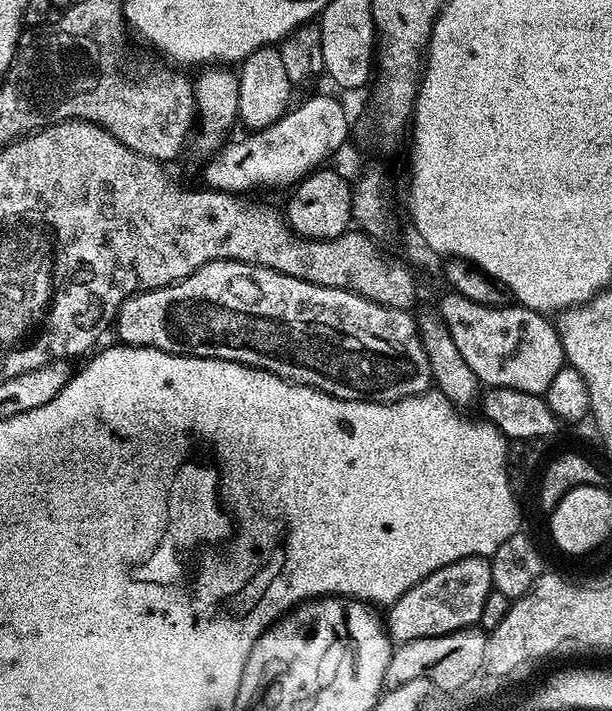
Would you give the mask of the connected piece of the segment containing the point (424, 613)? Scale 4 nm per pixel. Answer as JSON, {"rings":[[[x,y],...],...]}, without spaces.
{"rings":[[[471,556],[450,562],[450,566],[434,570],[434,574],[406,590],[402,598],[390,605],[386,615],[386,631],[393,641],[403,642],[450,634],[479,625],[482,606],[486,606],[486,598],[493,590],[491,559]]]}

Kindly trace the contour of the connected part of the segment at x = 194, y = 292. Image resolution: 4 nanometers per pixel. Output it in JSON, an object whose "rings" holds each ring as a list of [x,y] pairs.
{"rings":[[[211,260],[206,266],[194,270],[194,274],[182,278],[176,284],[168,284],[165,288],[152,288],[148,292],[138,292],[134,296],[129,296],[116,313],[114,332],[120,335],[117,337],[123,343],[133,348],[157,348],[175,356],[197,356],[238,362],[251,368],[266,370],[278,378],[287,380],[289,384],[310,386],[314,390],[343,400],[373,400],[379,404],[389,404],[407,396],[416,396],[419,392],[427,392],[433,387],[430,362],[426,358],[426,350],[422,350],[422,342],[416,329],[416,316],[411,311],[387,308],[353,292],[347,292],[345,288],[318,286],[302,278],[290,278],[278,270],[270,270],[257,264],[243,264],[237,260]]]}

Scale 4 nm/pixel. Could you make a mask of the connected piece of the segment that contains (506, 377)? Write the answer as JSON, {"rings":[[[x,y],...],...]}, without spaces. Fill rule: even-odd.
{"rings":[[[449,291],[438,305],[440,317],[450,330],[450,338],[454,338],[454,346],[458,346],[458,354],[474,370],[477,381],[488,388],[513,388],[526,394],[543,396],[550,382],[554,382],[554,374],[566,367],[564,351],[560,335],[556,332],[555,323],[545,313],[537,312],[534,308],[523,306],[482,306],[478,302],[470,302],[470,298],[462,298],[458,293]]]}

